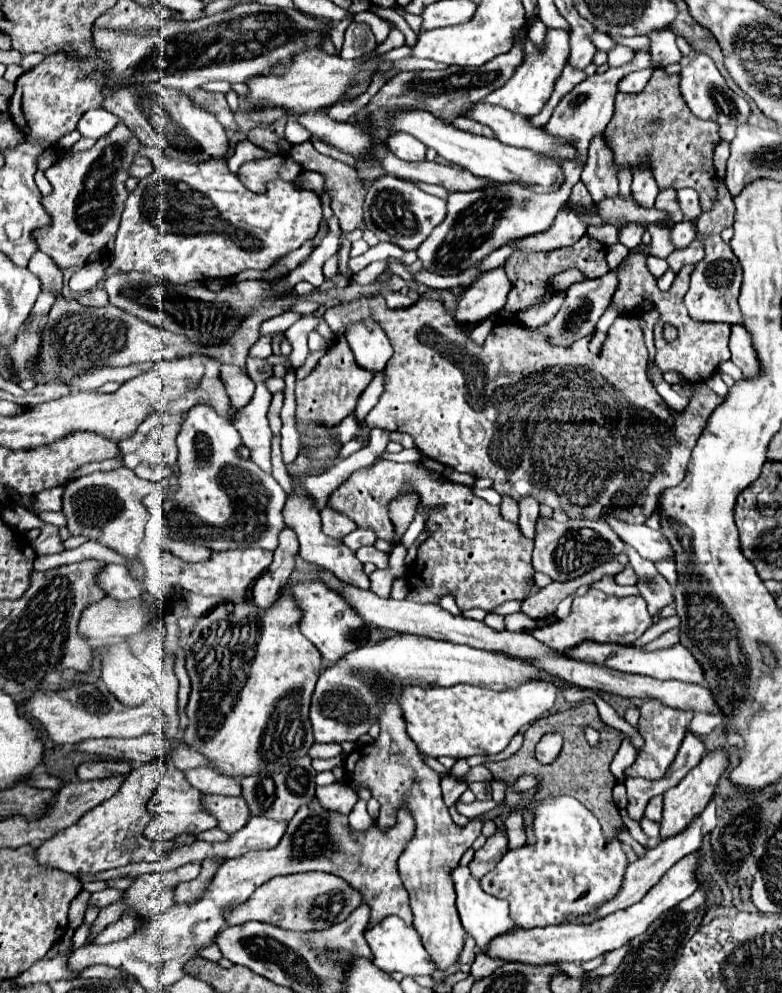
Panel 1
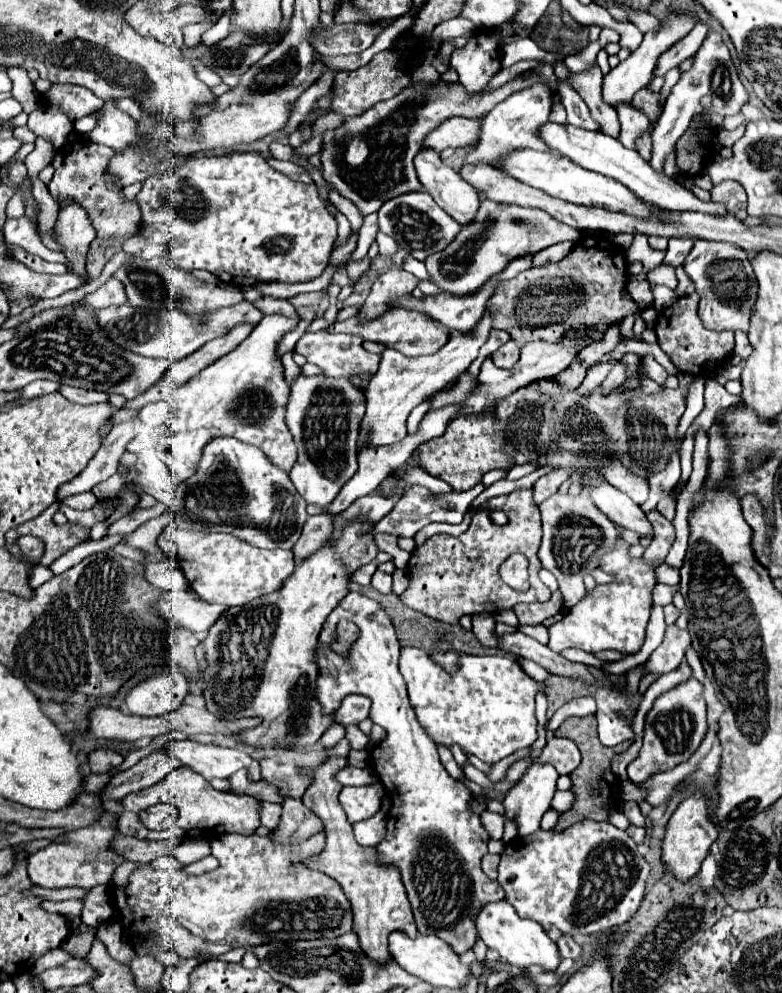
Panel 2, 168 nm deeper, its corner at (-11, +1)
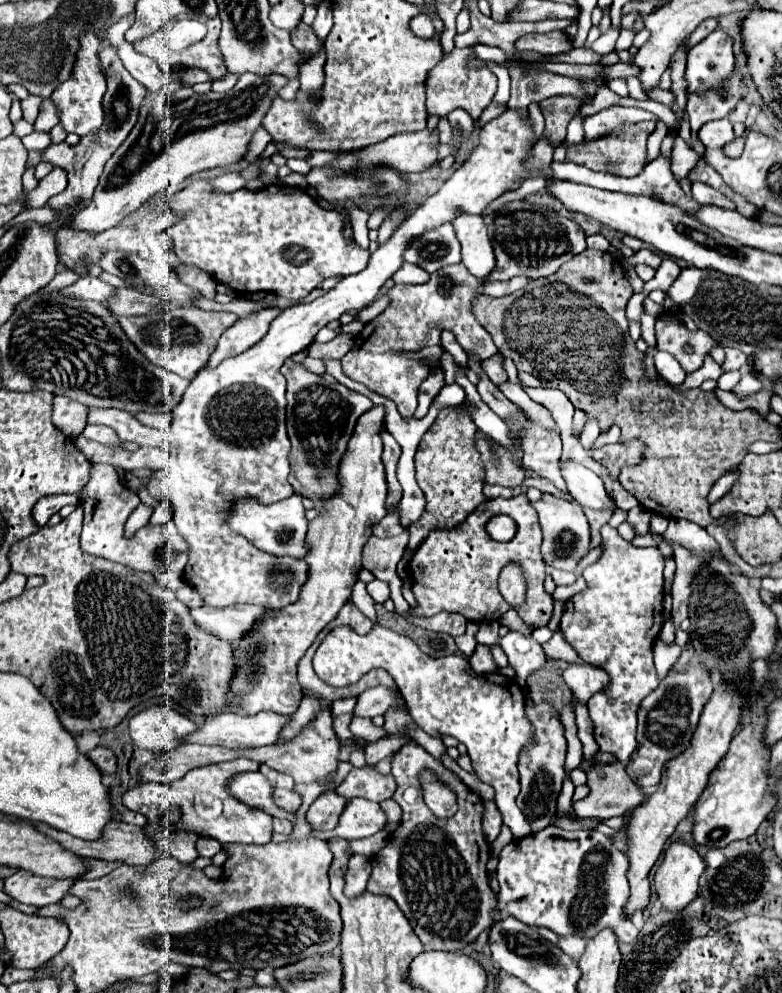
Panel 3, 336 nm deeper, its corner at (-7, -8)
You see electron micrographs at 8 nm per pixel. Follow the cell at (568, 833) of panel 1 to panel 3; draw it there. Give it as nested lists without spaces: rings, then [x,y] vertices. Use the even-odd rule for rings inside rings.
[[[558,826],[512,840],[500,852],[496,870],[500,892],[498,908],[526,926],[548,928],[558,936],[584,936],[586,940],[605,928],[614,930],[618,940],[632,942],[638,928],[624,912],[630,898],[628,856],[612,846],[612,840],[598,830],[568,832]]]

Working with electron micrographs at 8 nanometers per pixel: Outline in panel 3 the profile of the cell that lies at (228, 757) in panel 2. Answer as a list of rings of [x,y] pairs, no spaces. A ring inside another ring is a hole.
[[[242,772],[242,774],[234,774],[228,780],[228,792],[252,806],[252,808],[260,808],[264,812],[268,812],[274,818],[286,818],[286,820],[294,820],[294,814],[280,810],[274,802],[272,802],[272,786],[268,784],[268,780],[260,774],[260,772]]]

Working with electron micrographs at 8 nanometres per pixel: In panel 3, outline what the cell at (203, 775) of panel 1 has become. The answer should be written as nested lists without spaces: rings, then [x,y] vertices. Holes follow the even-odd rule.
[[[274,788],[272,798],[274,798],[276,806],[280,806],[286,812],[296,812],[300,802],[302,802],[298,792],[294,792],[294,790],[280,790],[280,788]]]

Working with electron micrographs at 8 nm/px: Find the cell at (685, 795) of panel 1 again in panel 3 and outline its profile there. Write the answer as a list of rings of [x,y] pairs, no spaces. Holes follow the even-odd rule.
[[[674,840],[656,870],[654,886],[666,910],[682,910],[698,896],[698,878],[704,872],[704,858],[690,844]]]

